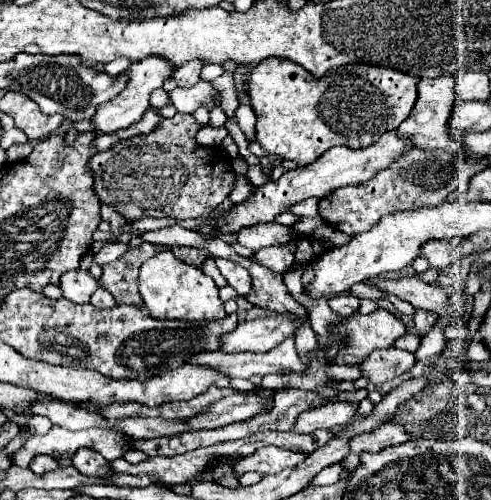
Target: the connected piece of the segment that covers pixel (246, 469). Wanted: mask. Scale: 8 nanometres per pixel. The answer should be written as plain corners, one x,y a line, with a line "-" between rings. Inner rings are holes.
267,445
263,449
259,449
255,455
239,459
233,465
233,471
237,477
257,471
261,475
273,475
277,471
283,471
287,467
297,467
297,463
301,463
301,459
305,459
305,453
293,453
275,445

